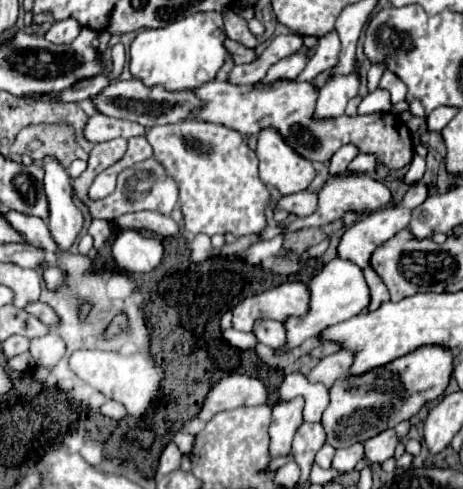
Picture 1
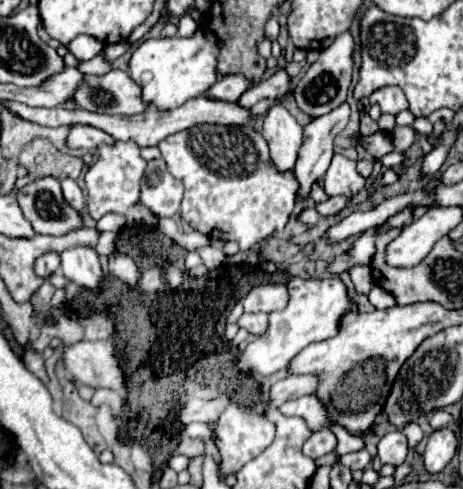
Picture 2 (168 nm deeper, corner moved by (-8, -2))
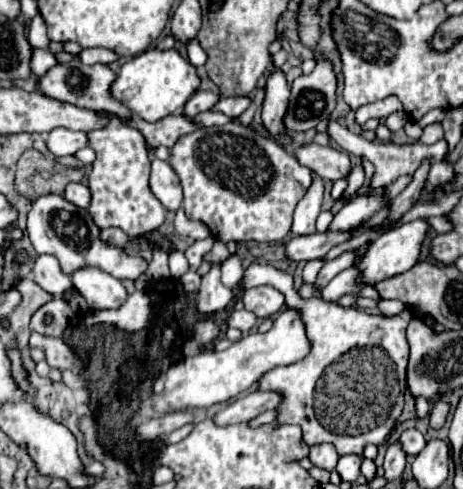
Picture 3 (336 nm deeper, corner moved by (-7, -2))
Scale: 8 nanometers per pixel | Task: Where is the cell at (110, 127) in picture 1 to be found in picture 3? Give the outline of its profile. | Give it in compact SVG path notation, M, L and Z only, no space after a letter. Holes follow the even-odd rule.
M53 129L47 137L47 147L55 155L75 155L79 149L89 145L89 137L85 131L69 131L69 129Z

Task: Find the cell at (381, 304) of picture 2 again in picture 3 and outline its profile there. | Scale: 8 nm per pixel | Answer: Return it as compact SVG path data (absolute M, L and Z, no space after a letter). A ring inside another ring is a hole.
M381 299L377 307L379 307L379 311L381 311L383 315L387 315L387 317L389 317L389 315L397 315L399 311L405 309L403 303L399 303L399 301L387 301L387 299Z

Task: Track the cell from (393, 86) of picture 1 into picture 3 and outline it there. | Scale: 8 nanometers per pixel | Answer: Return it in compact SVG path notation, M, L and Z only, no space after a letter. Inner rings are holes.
M391 95L391 97L385 97L381 101L373 101L373 103L367 103L367 105L359 107L355 111L355 121L363 125L371 117L377 117L377 119L389 117L395 111L403 111L403 105L401 105L401 101L395 95Z

